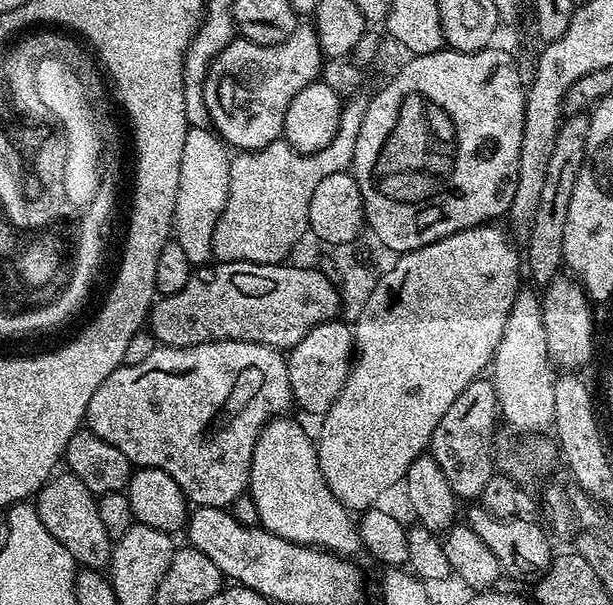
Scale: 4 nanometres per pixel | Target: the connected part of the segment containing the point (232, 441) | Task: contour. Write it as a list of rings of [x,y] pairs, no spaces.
[[[216,339],[214,343],[192,343],[189,347],[165,347],[156,346],[145,361],[137,361],[137,365],[121,365],[101,385],[97,385],[97,393],[87,406],[87,418],[85,427],[91,431],[101,441],[107,442],[111,446],[116,446],[128,458],[128,461],[136,468],[152,467],[161,469],[177,481],[177,485],[182,489],[183,494],[195,507],[222,507],[230,508],[239,499],[244,498],[249,487],[251,477],[251,458],[253,449],[257,445],[257,437],[263,432],[263,427],[273,417],[284,414],[283,411],[288,406],[292,406],[291,386],[287,376],[287,360],[276,348],[266,347],[260,343],[242,343],[236,339]]]

